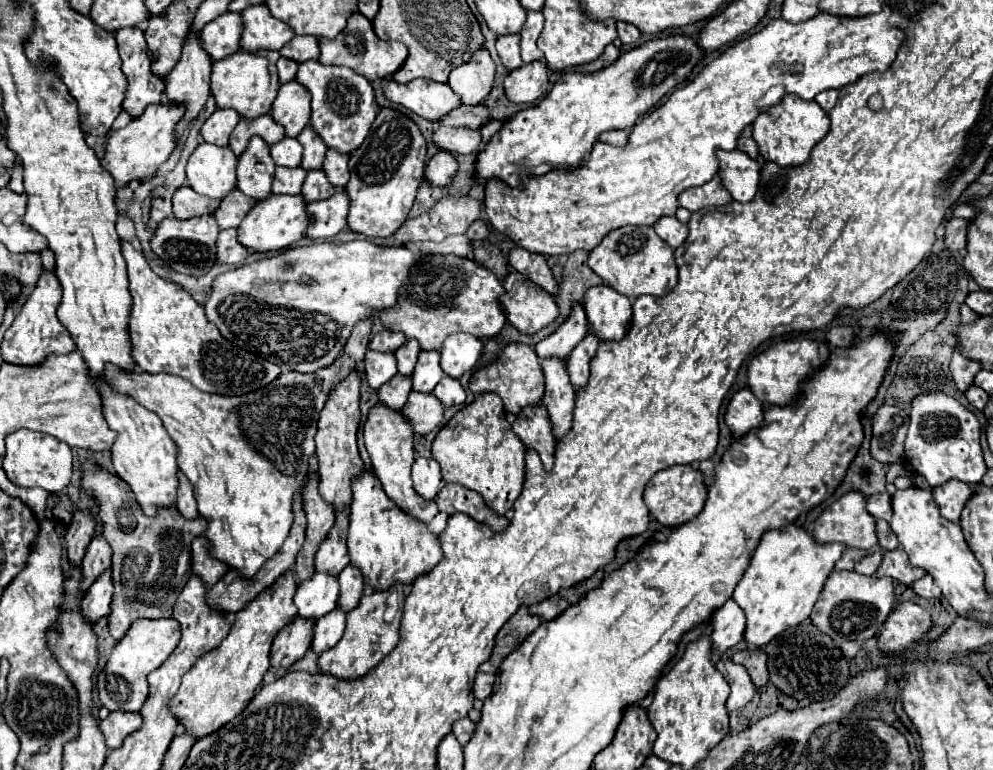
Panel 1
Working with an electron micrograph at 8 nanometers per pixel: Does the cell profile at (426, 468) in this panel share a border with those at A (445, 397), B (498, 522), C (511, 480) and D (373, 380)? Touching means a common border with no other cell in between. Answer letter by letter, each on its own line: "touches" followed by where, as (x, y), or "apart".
A: apart
B: touches (439, 491)
C: touches (439, 468)
D: apart

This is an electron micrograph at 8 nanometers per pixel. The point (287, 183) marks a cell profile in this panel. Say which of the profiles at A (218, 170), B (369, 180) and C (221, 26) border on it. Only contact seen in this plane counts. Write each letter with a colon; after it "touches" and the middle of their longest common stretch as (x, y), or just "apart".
A: apart
B: apart
C: apart

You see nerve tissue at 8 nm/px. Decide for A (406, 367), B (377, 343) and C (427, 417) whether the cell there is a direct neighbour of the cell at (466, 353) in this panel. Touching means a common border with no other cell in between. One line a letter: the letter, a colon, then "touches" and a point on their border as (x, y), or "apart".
A: apart
B: touches (461, 332)
C: apart

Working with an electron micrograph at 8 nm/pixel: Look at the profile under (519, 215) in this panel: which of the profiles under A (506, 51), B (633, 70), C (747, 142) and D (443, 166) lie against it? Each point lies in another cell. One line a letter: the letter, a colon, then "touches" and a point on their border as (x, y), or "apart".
A: apart
B: touches (542, 174)
C: touches (740, 134)
D: apart

